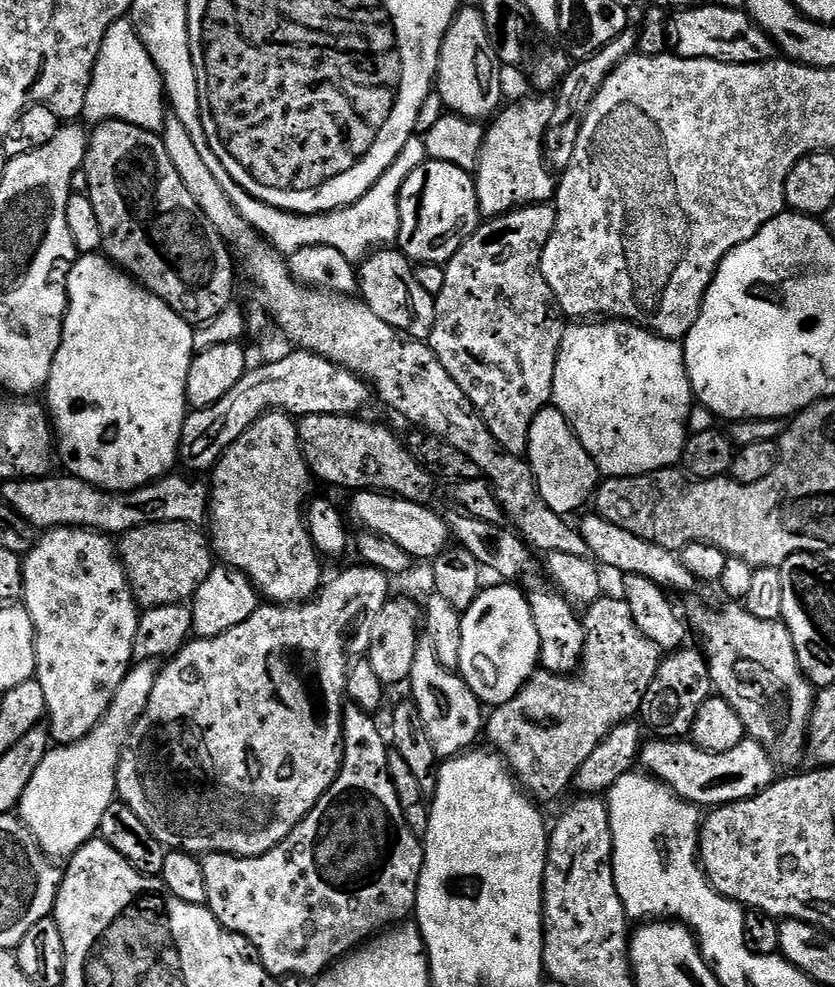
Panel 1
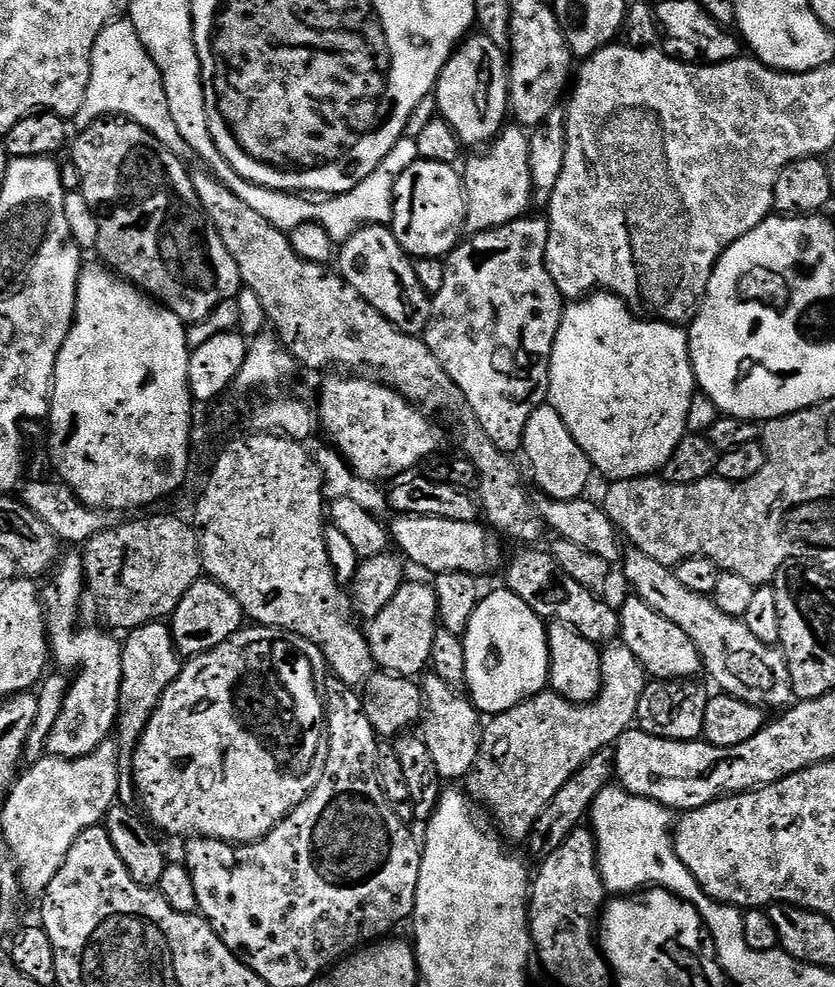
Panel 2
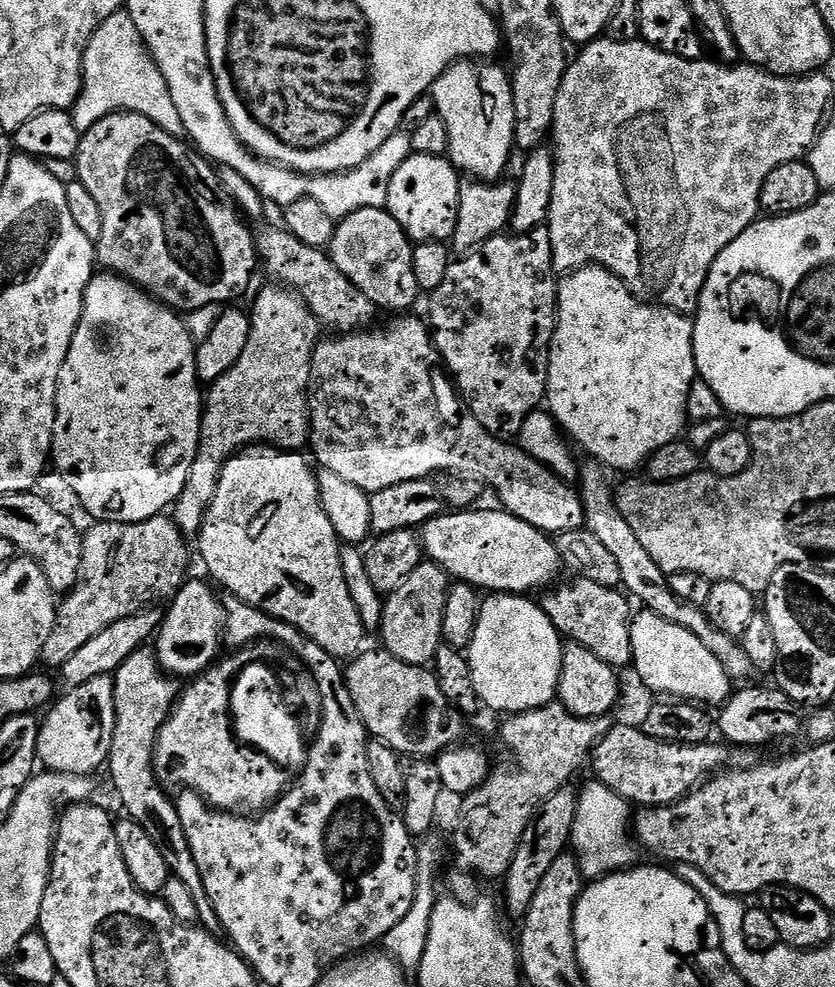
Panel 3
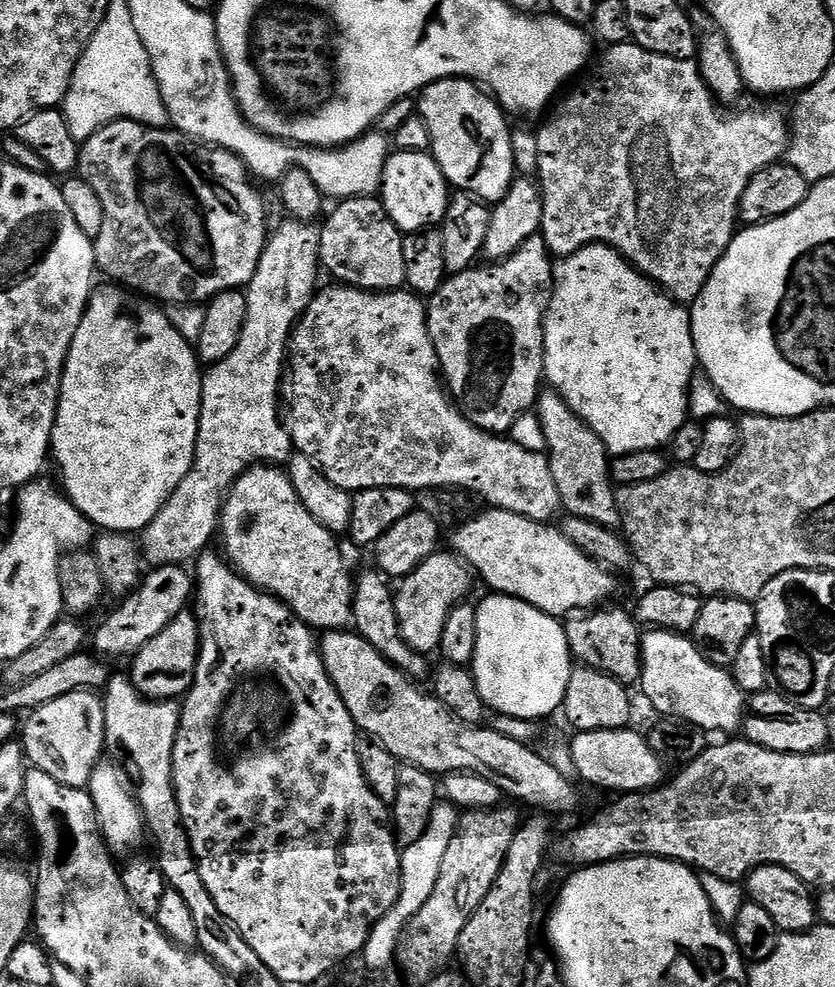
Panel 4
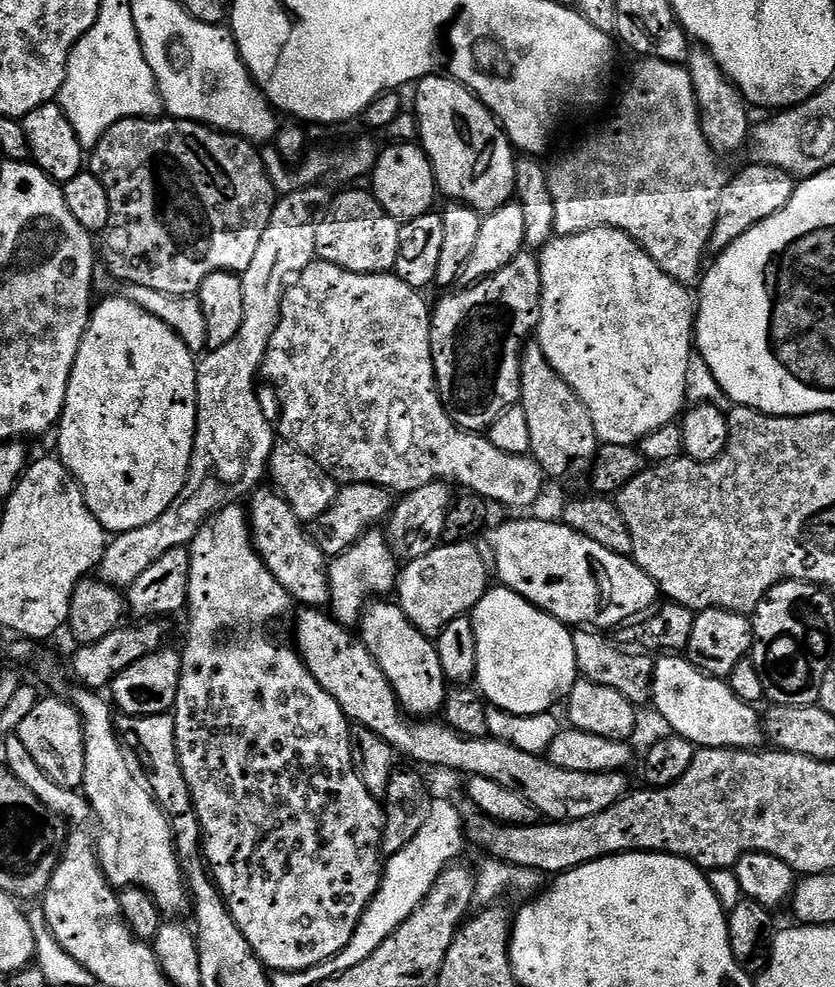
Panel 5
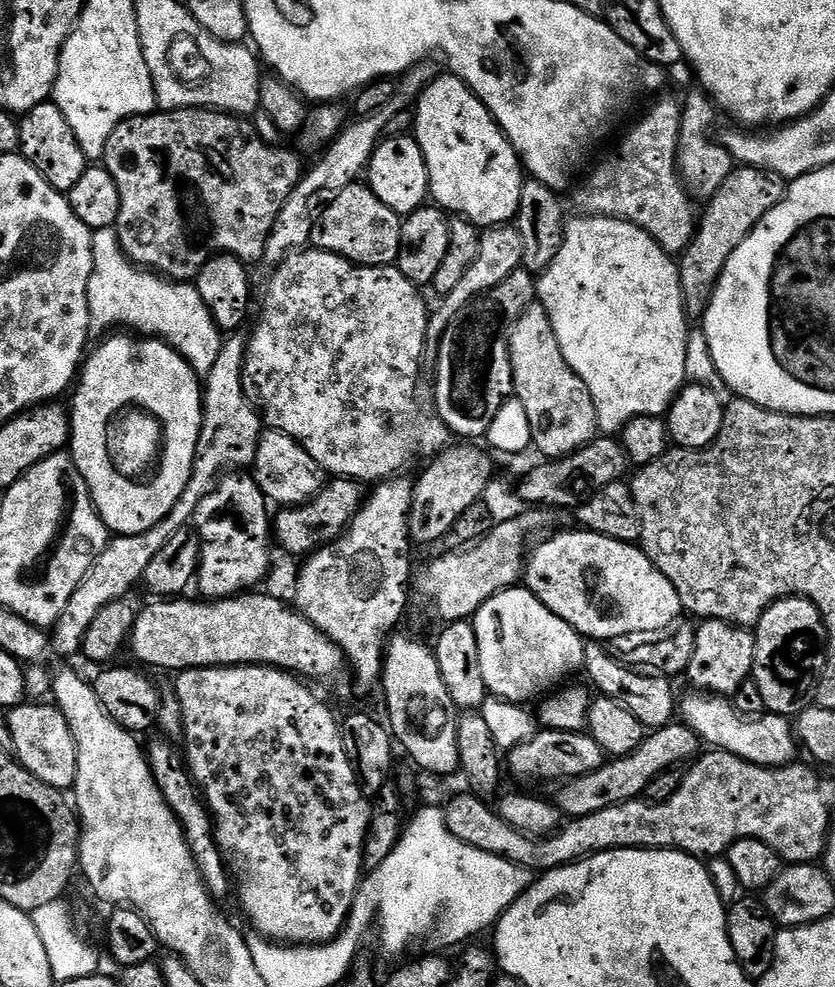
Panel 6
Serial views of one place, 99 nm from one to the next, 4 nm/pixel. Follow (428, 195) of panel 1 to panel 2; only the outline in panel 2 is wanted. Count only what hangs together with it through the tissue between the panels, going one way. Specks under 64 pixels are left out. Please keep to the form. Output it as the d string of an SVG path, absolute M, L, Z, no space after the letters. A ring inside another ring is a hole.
M417 159L402 174L394 190L391 230L402 250L413 258L447 257L461 243L464 231L464 181L453 165Z

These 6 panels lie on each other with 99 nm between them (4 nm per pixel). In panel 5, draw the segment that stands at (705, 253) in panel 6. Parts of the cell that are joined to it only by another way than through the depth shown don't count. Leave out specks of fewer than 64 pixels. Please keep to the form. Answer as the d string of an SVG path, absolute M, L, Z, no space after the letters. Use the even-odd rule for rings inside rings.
M752 162L749 168L742 169L737 176L735 173L729 179L726 190L722 190L720 195L718 218L710 245L711 251L716 254L723 252L738 238L742 238L742 234L746 234L746 230L750 230L755 224L766 218L778 214L778 210L782 210L782 206L786 206L786 202L790 202L796 185L797 181L786 170L759 162Z

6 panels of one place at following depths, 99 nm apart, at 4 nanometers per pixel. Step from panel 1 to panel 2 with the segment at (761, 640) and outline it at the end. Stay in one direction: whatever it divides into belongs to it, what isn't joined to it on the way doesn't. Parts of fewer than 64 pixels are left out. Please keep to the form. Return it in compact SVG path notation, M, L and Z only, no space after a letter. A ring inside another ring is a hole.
M629 547L622 556L623 568L625 582L643 604L662 614L662 618L674 622L678 630L686 630L686 638L690 638L698 650L703 671L712 675L721 693L765 710L784 710L793 703L790 670L779 647L754 638L743 619L722 614L711 595L695 593L682 586L675 571L662 562L654 562L650 554L642 554L642 550Z

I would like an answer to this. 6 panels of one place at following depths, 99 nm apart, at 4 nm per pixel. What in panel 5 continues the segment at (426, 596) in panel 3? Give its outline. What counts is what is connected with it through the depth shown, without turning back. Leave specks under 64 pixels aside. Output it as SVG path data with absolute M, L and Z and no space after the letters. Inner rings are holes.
M444 542L441 543L440 547L430 550L425 554L425 556L414 556L407 561L408 565L403 565L402 571L398 576L398 603L400 608L406 614L406 618L416 627L418 630L422 630L426 635L436 638L439 637L440 631L444 629L446 625L450 622L454 622L460 616L468 616L472 609L475 608L476 603L480 601L488 591L490 591L490 583L488 584L488 576L490 580L490 564L486 559L484 561L484 556L475 548L475 543L472 542Z

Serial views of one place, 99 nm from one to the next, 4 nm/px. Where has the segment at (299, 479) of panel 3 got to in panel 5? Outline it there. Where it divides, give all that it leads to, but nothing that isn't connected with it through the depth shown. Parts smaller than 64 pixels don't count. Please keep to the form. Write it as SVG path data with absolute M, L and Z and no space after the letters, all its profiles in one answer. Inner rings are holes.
M275 490L251 493L250 523L252 538L256 551L264 560L264 564L282 582L282 586L291 594L297 605L320 608L329 603L328 565L324 551L316 545L316 541L306 531L305 525L294 514L287 500Z

